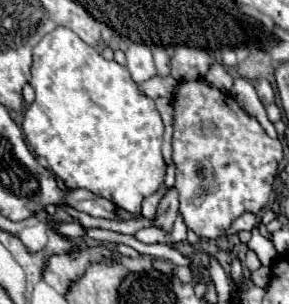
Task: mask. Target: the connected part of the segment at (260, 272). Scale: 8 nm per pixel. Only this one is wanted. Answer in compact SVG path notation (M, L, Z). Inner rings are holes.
M259 267L257 271L253 271L253 273L249 273L249 279L257 285L257 287L267 287L267 283L269 283L269 275L271 275L271 269L269 267Z

